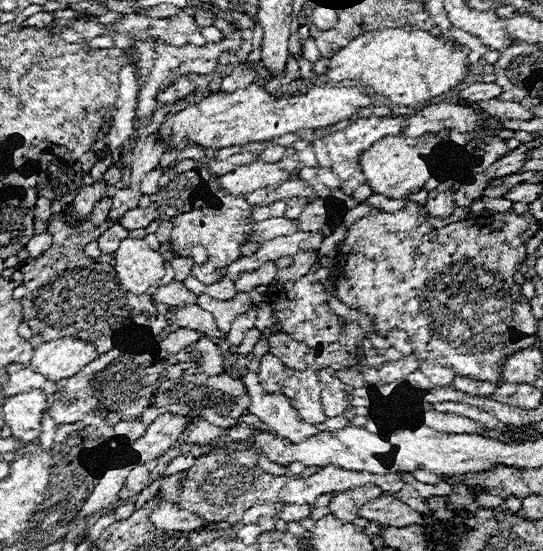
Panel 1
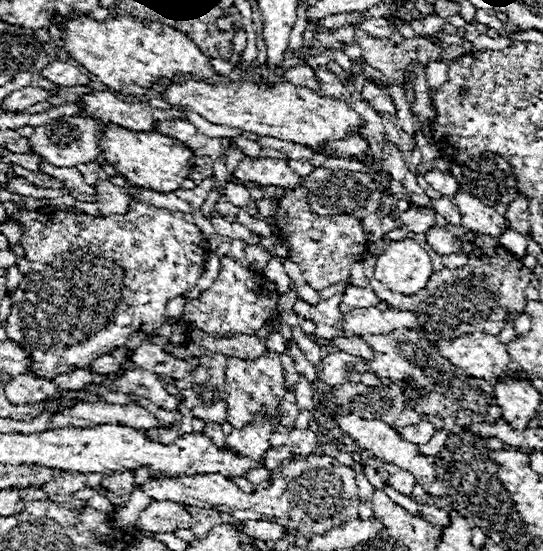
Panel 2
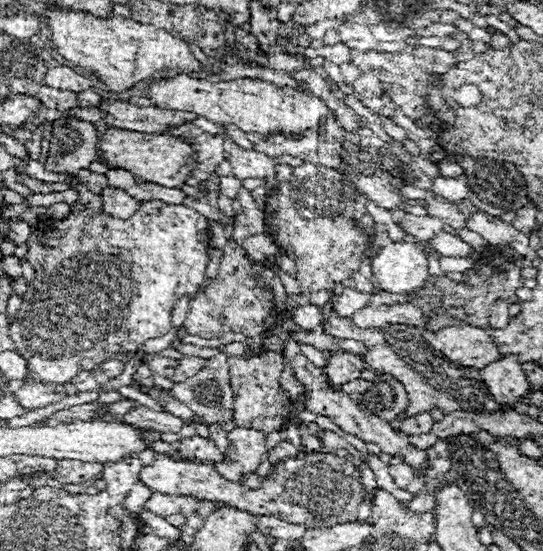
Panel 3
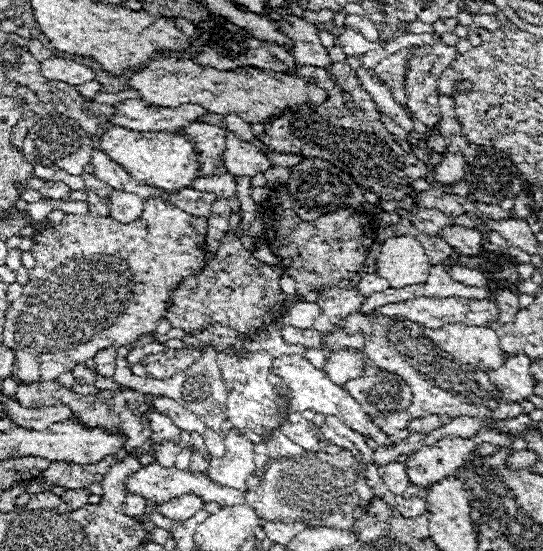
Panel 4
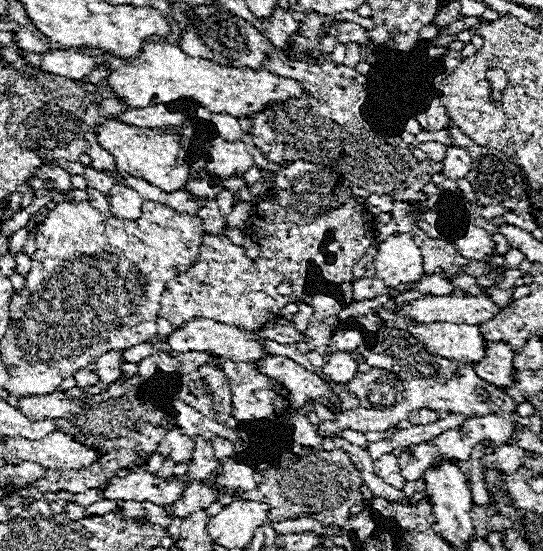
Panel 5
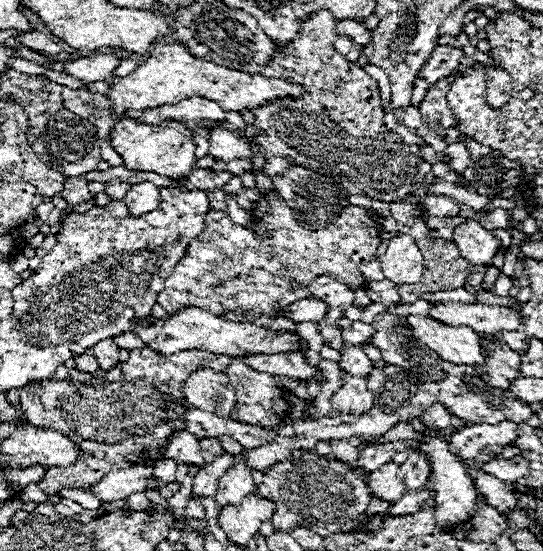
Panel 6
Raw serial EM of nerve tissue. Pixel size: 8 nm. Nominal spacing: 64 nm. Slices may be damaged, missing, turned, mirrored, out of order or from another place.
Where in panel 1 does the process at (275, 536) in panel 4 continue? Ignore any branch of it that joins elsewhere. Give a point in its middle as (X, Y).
(294, 514)

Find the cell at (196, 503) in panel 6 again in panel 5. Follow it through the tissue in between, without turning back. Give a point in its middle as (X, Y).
(197, 549)

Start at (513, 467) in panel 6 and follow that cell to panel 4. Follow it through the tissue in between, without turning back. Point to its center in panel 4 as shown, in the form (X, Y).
(519, 460)

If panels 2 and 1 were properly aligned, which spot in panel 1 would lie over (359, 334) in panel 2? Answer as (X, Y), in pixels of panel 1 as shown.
(183, 325)

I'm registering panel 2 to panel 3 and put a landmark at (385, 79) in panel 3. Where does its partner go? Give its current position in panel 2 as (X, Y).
(393, 73)

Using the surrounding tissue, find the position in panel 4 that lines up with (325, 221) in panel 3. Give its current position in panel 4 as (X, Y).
(329, 218)

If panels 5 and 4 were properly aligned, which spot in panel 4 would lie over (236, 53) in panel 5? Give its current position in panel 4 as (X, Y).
(242, 55)

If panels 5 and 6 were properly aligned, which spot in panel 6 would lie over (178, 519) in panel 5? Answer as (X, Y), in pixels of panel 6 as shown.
(183, 509)

